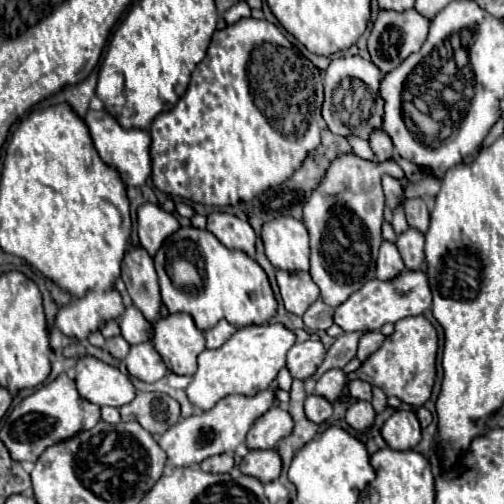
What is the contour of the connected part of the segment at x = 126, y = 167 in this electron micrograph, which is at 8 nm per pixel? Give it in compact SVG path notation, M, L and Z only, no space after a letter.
M88 111L84 121L90 129L94 147L98 149L100 157L120 173L122 181L126 185L144 185L152 173L152 157L150 157L152 139L150 139L150 133L144 129L124 129L108 111Z

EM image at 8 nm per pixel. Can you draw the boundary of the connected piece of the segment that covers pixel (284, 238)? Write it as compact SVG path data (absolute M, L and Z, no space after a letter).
M286 215L262 225L262 243L268 261L284 271L308 271L308 231L302 221Z

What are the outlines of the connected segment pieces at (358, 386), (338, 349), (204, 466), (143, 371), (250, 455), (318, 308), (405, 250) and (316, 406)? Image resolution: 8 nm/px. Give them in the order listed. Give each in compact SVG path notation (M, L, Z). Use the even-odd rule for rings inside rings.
M352 379L348 383L348 395L352 399L364 399L364 401L370 401L372 399L372 385L368 381L362 381L362 379Z
M352 331L352 333L344 333L340 335L334 345L328 349L326 353L326 359L322 363L322 367L318 367L316 375L312 379L308 379L308 385L312 385L320 375L324 375L328 369L340 369L344 367L354 355L356 355L356 347L358 347L358 341L362 335L366 335L368 331Z
M230 453L212 455L210 459L204 459L200 463L200 469L208 473L228 473L232 467L234 467L234 457Z
M150 341L132 345L124 363L126 363L130 375L134 375L146 383L154 383L154 381L162 379L168 371L168 367L164 365L162 357L158 355L158 351L154 349L154 345Z
M268 449L268 451L248 451L244 459L240 461L240 471L244 475L258 477L262 483L274 481L280 477L282 471L282 459L278 451Z
M316 299L308 307L308 311L302 315L302 319L304 319L306 327L312 329L312 331L318 331L318 329L324 329L326 331L334 323L332 321L332 315L334 315L334 309L328 307L322 299Z
M410 227L402 235L398 235L396 247L402 255L402 261L404 261L406 269L410 269L410 271L422 269L422 263L424 263L424 235L420 231L414 231Z
M308 395L306 397L304 411L306 411L306 417L312 423L324 423L324 421L328 421L328 417L332 417L332 405L318 395Z

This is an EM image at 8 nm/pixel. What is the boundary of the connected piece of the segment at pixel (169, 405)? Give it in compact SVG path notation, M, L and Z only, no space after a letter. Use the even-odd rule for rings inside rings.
M138 393L132 403L120 407L120 415L122 415L122 421L138 421L152 435L162 435L166 429L170 429L174 423L178 423L180 403L166 393Z

